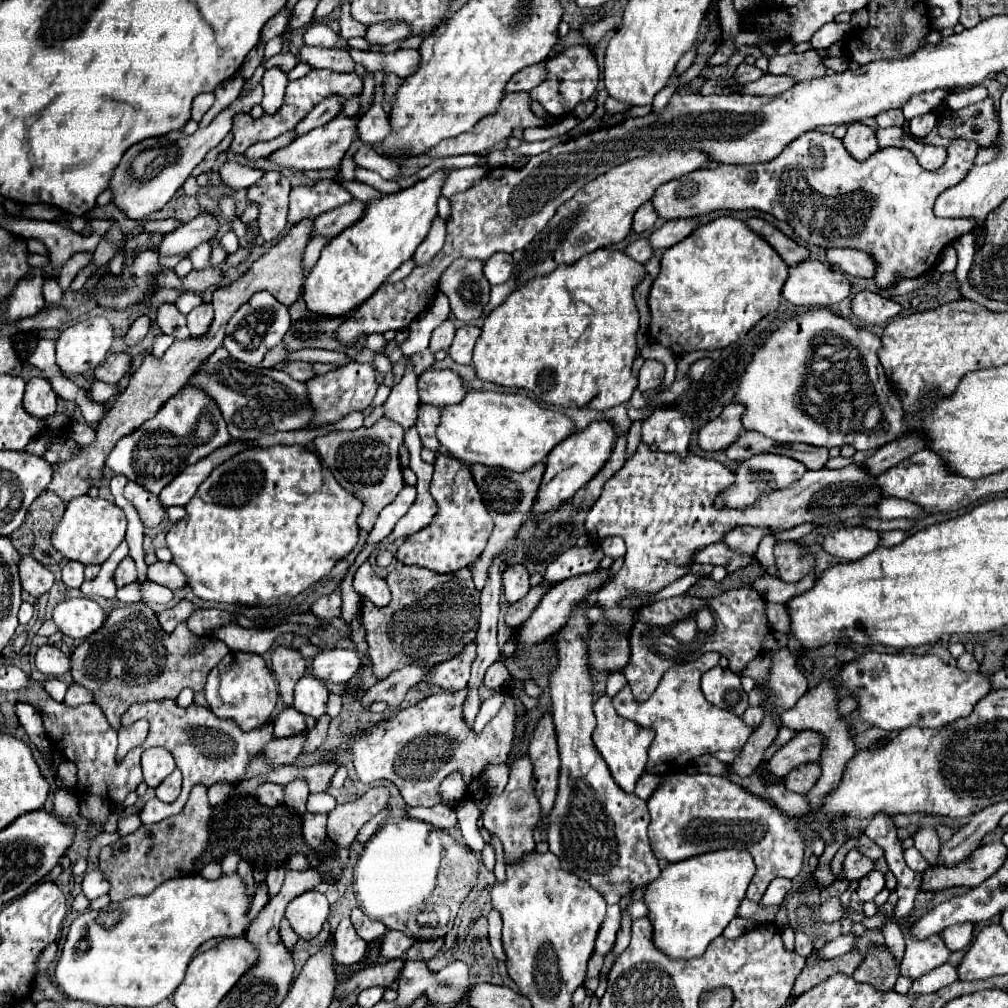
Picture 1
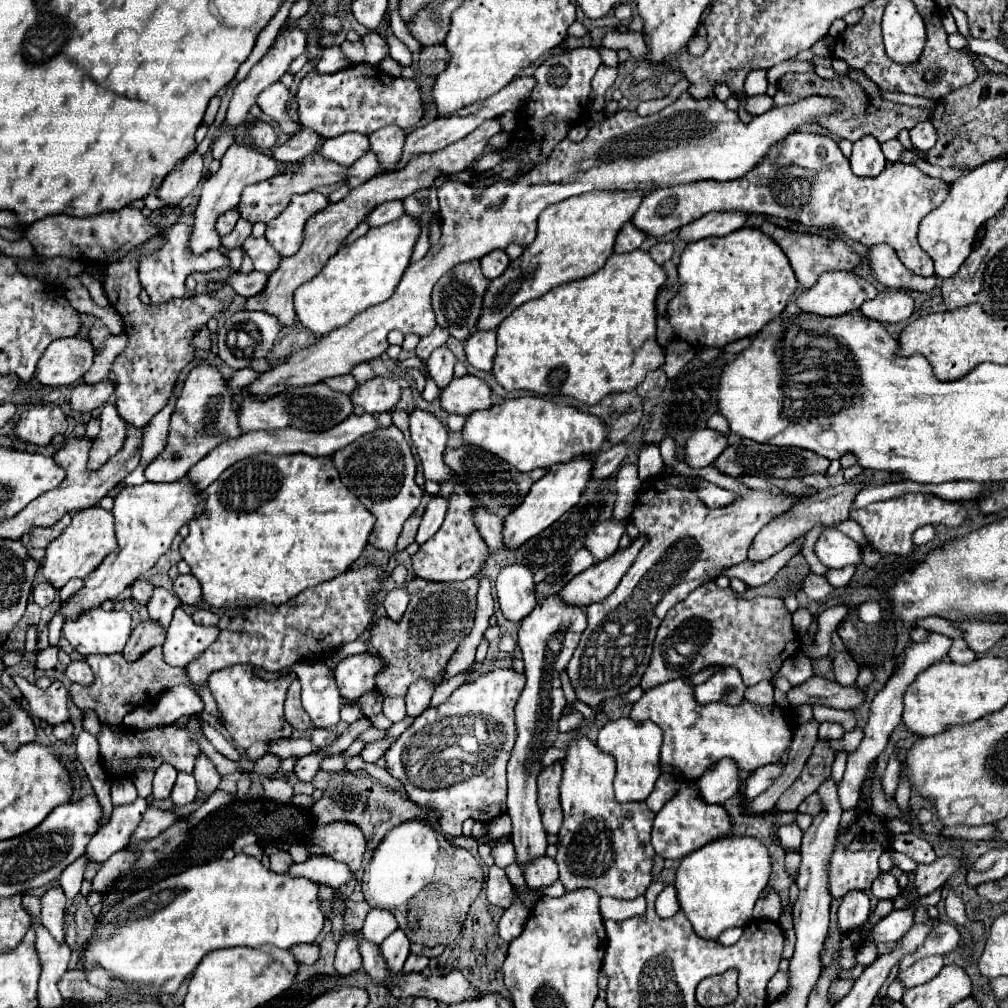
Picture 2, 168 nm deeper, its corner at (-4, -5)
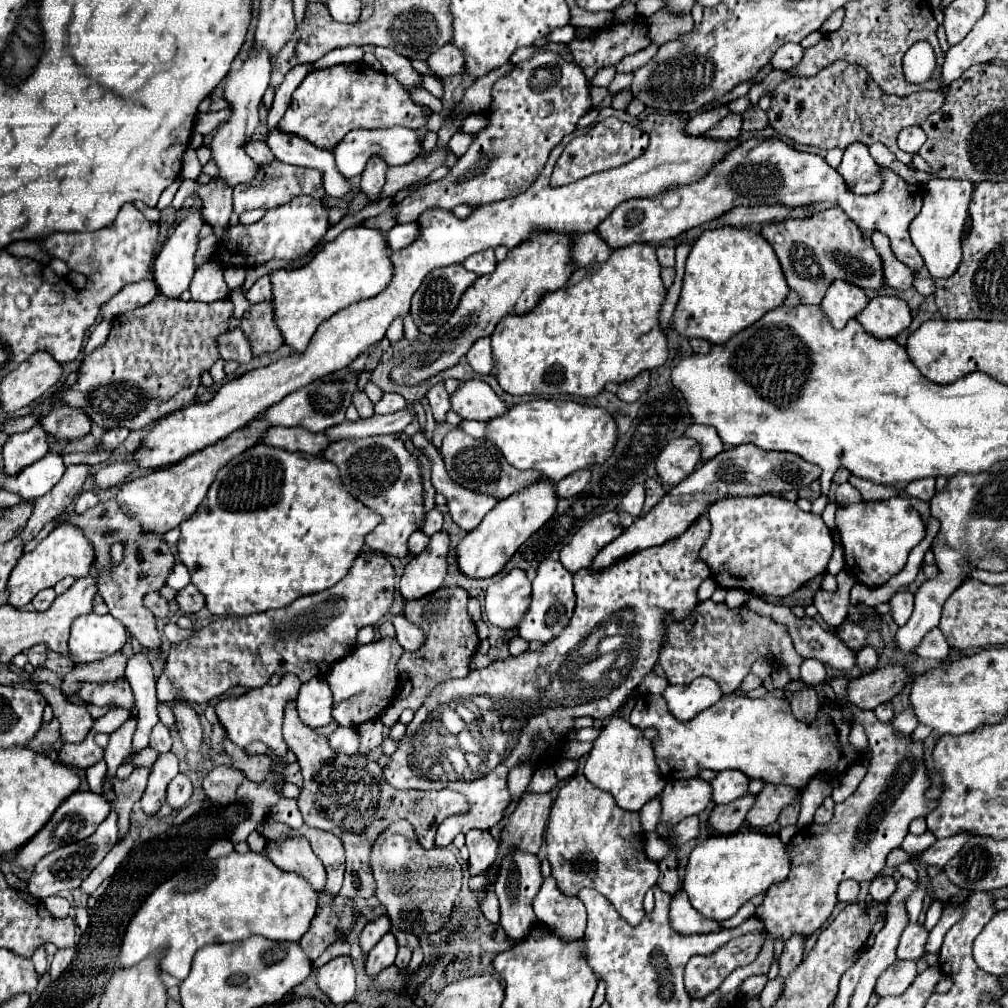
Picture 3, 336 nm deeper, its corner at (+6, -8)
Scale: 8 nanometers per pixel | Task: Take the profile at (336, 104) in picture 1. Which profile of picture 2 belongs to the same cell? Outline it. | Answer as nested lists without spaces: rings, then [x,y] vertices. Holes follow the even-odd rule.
[[[304,128],[300,134],[292,136],[288,142],[278,144],[278,146],[272,150],[272,158],[274,158],[276,162],[298,162],[298,160],[304,158],[306,154],[316,152],[320,144],[322,144],[322,138],[320,138],[316,132]]]

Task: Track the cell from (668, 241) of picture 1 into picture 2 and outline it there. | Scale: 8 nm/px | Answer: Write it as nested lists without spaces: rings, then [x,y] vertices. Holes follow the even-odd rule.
[[[710,212],[694,222],[690,222],[688,226],[680,228],[678,236],[684,240],[702,240],[708,236],[724,236],[730,234],[742,226],[746,226],[750,214],[746,212]]]

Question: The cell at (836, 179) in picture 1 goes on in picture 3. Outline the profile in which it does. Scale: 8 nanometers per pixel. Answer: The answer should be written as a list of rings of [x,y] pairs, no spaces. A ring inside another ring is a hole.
[[[748,139],[742,141],[742,145],[736,147],[730,155],[726,155],[726,161],[718,163],[718,167],[714,167],[714,173],[706,175],[702,183],[682,187],[678,189],[678,193],[680,203],[674,209],[664,209],[660,197],[630,199],[626,203],[620,203],[620,207],[614,209],[614,213],[606,217],[596,229],[612,249],[620,249],[632,243],[660,243],[678,237],[692,227],[718,219],[726,209],[738,205],[810,207],[828,201],[840,207],[862,233],[884,233],[890,239],[892,253],[914,273],[924,267],[924,261],[914,251],[908,235],[908,225],[918,215],[924,193],[920,187],[904,181],[900,175],[886,167],[882,167],[882,187],[872,195],[860,197],[846,187],[846,181],[834,167],[826,163],[824,157],[798,151],[782,139]]]

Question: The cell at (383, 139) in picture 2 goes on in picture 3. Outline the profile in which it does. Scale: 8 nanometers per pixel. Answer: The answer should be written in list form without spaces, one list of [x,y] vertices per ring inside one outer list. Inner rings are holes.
[[[372,157],[368,159],[366,163],[366,169],[362,173],[362,191],[370,197],[370,199],[376,199],[382,185],[384,185],[384,177],[386,177],[386,171],[388,171],[388,165],[386,161],[382,161],[380,157]]]

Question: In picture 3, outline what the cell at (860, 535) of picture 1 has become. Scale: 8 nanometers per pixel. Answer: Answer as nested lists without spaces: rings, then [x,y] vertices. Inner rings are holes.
[[[726,495],[714,501],[708,507],[706,515],[712,523],[712,533],[700,553],[702,559],[708,563],[708,567],[712,569],[714,581],[726,589],[740,587],[750,593],[786,597],[812,577],[822,575],[834,551],[832,531],[824,525],[822,517],[800,511],[796,503],[786,501],[780,495],[760,495],[760,497]]]

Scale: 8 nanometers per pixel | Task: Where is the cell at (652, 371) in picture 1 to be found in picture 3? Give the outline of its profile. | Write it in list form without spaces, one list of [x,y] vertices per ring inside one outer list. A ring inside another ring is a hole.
[[[642,371],[640,375],[636,375],[636,379],[630,379],[630,381],[622,383],[616,395],[618,395],[622,401],[632,403],[632,401],[640,399],[640,397],[648,391],[648,383],[650,383],[650,373],[648,373],[648,371]]]

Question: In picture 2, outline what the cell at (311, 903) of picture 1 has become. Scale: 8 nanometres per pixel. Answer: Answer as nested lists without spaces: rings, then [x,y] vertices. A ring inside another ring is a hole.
[[[236,854],[232,860],[212,860],[208,864],[194,866],[116,904],[88,938],[84,956],[86,968],[100,964],[124,982],[154,984],[164,992],[176,992],[194,972],[202,956],[212,950],[230,946],[256,948],[262,944],[274,944],[278,948],[310,944],[318,938],[322,924],[324,916],[318,904],[318,886],[312,880],[276,874],[270,868],[264,868],[260,860],[246,854]]]

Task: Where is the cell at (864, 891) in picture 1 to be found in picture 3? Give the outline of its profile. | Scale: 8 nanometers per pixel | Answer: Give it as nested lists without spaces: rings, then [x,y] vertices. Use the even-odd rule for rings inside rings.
[[[878,875],[876,879],[872,879],[870,883],[870,897],[874,901],[880,901],[884,903],[886,899],[890,899],[890,895],[896,891],[896,881],[892,877],[884,877],[884,875]]]

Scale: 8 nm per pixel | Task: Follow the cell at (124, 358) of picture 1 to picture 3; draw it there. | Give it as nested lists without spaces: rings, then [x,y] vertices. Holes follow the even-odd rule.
[[[60,405],[42,419],[42,427],[46,427],[50,435],[68,441],[84,437],[90,431],[90,419],[80,409],[74,409],[70,405]]]

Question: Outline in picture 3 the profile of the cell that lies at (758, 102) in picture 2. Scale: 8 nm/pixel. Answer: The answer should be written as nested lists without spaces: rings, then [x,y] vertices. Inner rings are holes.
[[[728,113],[718,125],[714,125],[704,135],[714,137],[714,139],[734,139],[740,135],[740,125],[742,125],[742,115],[740,113]]]

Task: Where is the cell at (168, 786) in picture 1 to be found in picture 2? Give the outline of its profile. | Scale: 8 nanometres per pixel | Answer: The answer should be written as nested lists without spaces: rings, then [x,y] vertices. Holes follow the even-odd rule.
[[[180,772],[178,774],[178,780],[174,784],[174,790],[172,790],[172,800],[176,806],[186,806],[190,804],[198,794],[198,786],[196,786],[196,780],[192,774],[184,774]]]

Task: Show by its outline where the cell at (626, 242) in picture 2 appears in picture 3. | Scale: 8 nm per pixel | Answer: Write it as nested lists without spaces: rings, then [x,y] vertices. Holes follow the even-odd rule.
[[[588,231],[588,233],[576,235],[574,239],[572,259],[576,261],[578,267],[586,267],[596,261],[606,261],[610,253],[612,253],[610,245],[598,235],[598,231]]]

